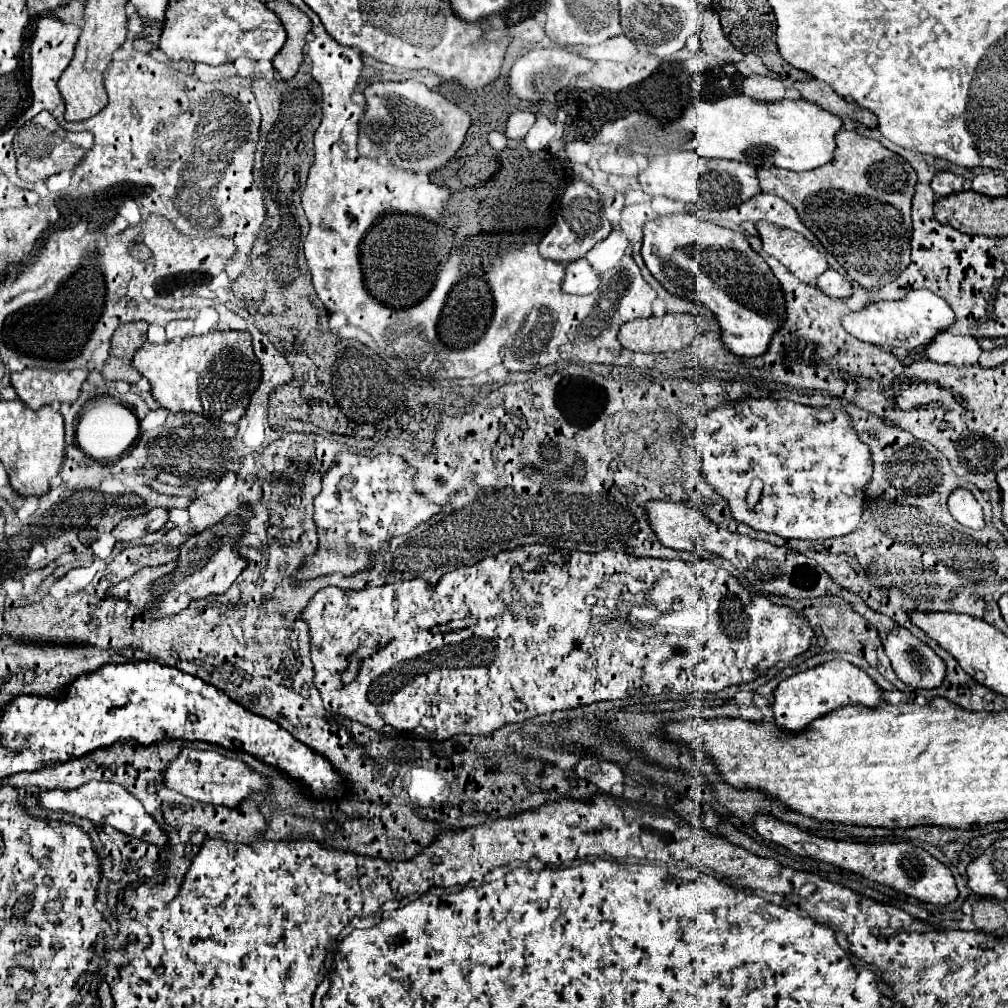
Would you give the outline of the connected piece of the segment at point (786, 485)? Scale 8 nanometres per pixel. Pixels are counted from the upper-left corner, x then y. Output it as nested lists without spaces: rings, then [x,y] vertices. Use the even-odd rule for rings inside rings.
[[[742,398],[734,406],[712,410],[690,438],[704,462],[704,478],[714,490],[728,500],[736,522],[748,524],[754,530],[772,532],[784,538],[834,538],[850,534],[862,516],[864,486],[872,476],[870,450],[858,440],[852,430],[852,420],[834,408],[812,408],[790,400],[772,398]],[[754,478],[762,482],[762,492],[756,504],[746,500]]]

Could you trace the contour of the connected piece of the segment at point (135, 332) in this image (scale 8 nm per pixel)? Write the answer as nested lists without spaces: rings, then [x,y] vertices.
[[[146,322],[124,324],[114,332],[110,340],[112,342],[110,356],[102,368],[102,376],[106,380],[124,380],[128,384],[136,384],[142,378],[140,372],[132,366],[132,358],[134,352],[146,342],[146,332],[148,332]]]

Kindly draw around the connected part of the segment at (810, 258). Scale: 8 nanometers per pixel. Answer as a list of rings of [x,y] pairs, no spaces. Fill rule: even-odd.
[[[756,222],[756,230],[766,254],[778,258],[802,282],[814,282],[826,268],[826,258],[798,232]]]

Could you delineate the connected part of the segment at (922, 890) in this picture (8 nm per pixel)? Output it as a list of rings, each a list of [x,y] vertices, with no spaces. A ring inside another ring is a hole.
[[[758,814],[754,820],[756,832],[778,846],[788,848],[792,854],[798,856],[808,856],[812,860],[818,862],[826,862],[856,874],[862,874],[864,878],[878,882],[882,886],[888,886],[896,892],[902,892],[906,896],[912,896],[920,902],[928,902],[934,906],[946,906],[950,902],[956,900],[958,896],[958,888],[954,882],[952,872],[938,862],[936,858],[932,858],[928,852],[924,852],[922,848],[910,844],[910,842],[898,842],[898,844],[862,844],[862,842],[836,842],[836,840],[828,840],[828,838],[818,838],[812,836],[792,824],[786,824],[770,814]]]

